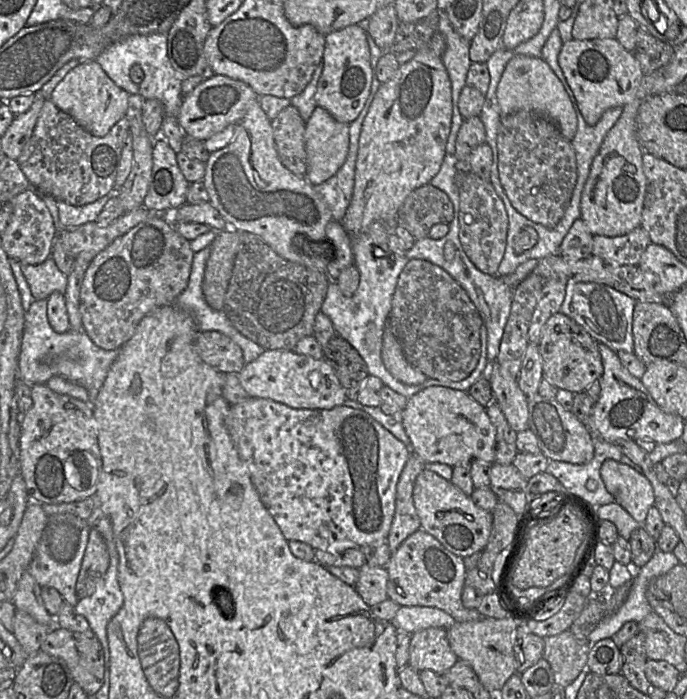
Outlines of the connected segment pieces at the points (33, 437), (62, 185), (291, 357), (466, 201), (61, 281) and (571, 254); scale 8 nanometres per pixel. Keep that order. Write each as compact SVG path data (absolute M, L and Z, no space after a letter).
M34 384L32 405L21 419L20 472L31 502L41 504L71 503L94 496L102 472L97 424L92 405L51 390L47 384Z
M46 99L33 134L17 163L37 193L51 195L57 202L83 206L114 190L121 152L129 135L130 122L120 119L104 137L97 137L81 127L70 115Z
M266 350L256 360L245 364L238 374L242 388L251 398L268 399L284 404L293 409L329 410L343 406L347 400L345 390L341 386L333 368L323 359L313 359L289 350Z
M468 169L468 172L460 177L459 172L459 240L464 252L474 266L487 275L497 275L498 267L503 259L508 233L508 215L505 205L497 195L490 182L480 178L476 173Z
M51 257L47 258L43 263L38 265L19 265L35 300L47 300L53 292L60 292L62 294L65 293L68 282L67 276L59 270L55 261L53 261Z
M581 219L574 221L565 235L559 255L565 260L578 261L591 256L594 235Z

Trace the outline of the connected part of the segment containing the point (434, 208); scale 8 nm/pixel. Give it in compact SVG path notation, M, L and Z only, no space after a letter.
M430 184L411 192L396 216L397 224L409 231L416 241L428 238L434 225L448 225L453 219L454 205L445 192Z

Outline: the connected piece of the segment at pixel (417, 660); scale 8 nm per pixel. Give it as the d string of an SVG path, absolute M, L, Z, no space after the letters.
M430 627L411 634L408 665L415 670L431 670L437 674L444 674L458 660L448 642L447 629Z

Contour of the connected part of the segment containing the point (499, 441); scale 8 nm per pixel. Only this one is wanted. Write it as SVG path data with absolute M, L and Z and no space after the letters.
M497 403L486 408L491 423L496 429L495 462L496 464L508 465L518 454L516 447L517 434L507 422L503 412Z

